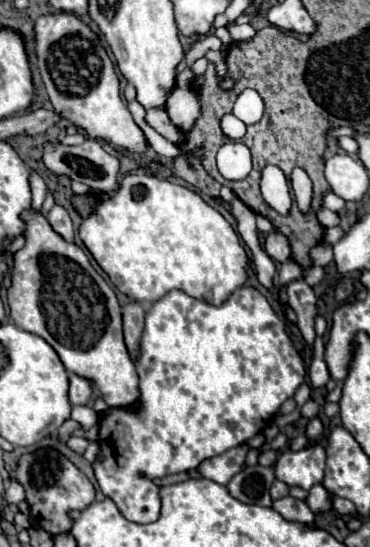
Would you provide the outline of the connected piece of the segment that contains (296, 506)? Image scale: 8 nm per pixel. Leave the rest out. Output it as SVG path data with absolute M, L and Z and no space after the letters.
M291 495L273 501L273 509L275 509L277 513L281 513L287 521L313 523L313 519L315 519L315 515L313 515L313 511L309 509L309 505L307 505L305 501L301 501L301 499L291 497Z

